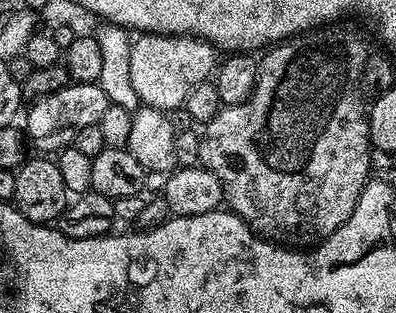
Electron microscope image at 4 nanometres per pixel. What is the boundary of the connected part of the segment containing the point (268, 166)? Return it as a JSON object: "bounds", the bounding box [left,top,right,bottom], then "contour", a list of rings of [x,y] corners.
{"bounds":[200,22,372,250],"contour":[[[335,22],[329,26],[314,29],[313,32],[304,32],[301,36],[291,36],[290,39],[281,41],[265,53],[266,57],[258,60],[258,73],[256,86],[252,94],[239,104],[227,104],[218,109],[212,119],[204,124],[200,135],[200,164],[219,179],[224,194],[224,204],[229,211],[239,216],[255,234],[273,240],[275,244],[289,246],[295,250],[306,250],[317,246],[326,240],[340,226],[352,218],[352,210],[356,210],[356,202],[360,198],[362,188],[367,180],[371,179],[370,152],[370,117],[368,115],[367,101],[362,101],[364,89],[362,86],[362,71],[365,62],[372,55],[371,49],[366,49],[366,40],[354,28],[341,28],[341,23]]]}

